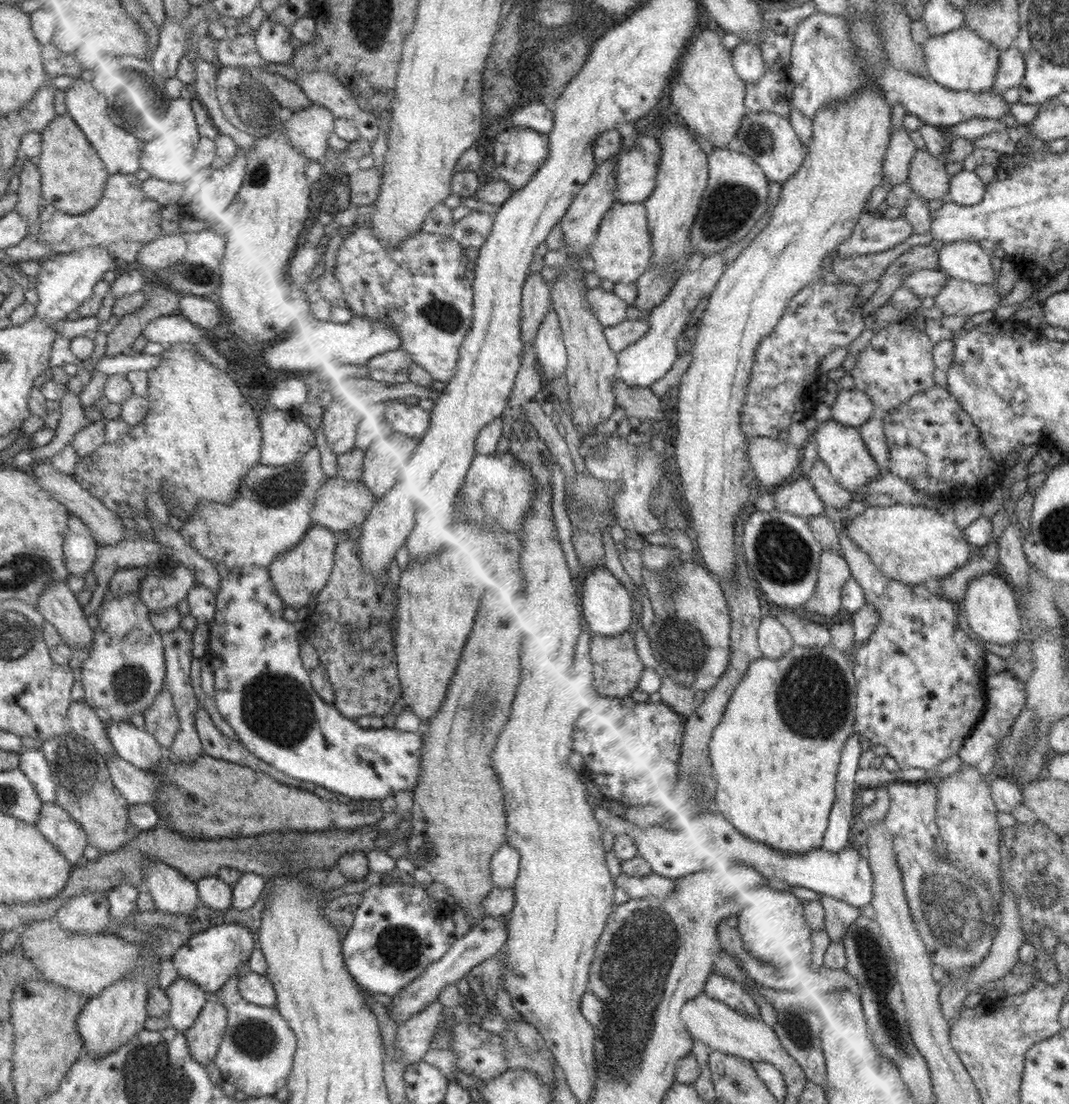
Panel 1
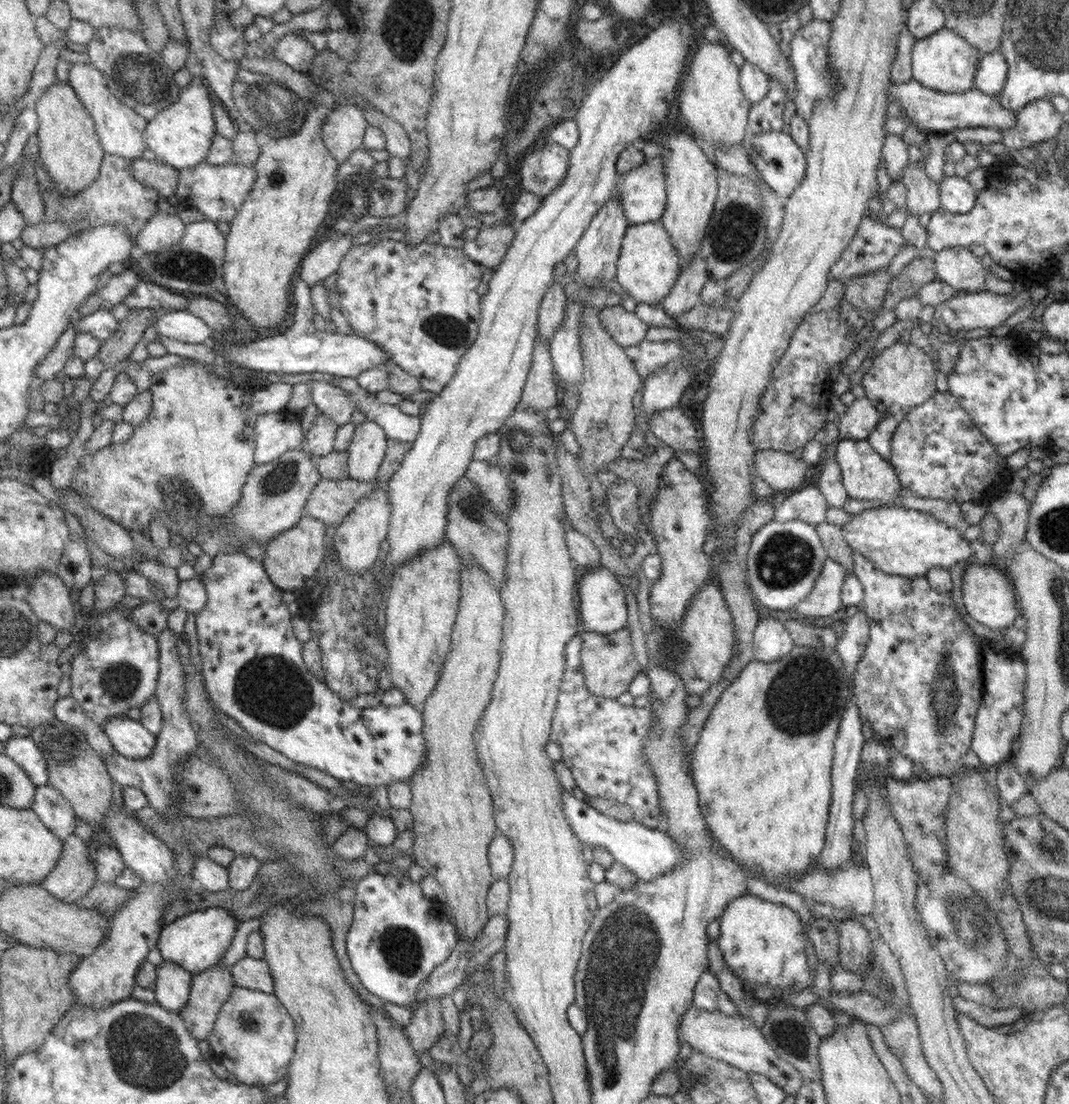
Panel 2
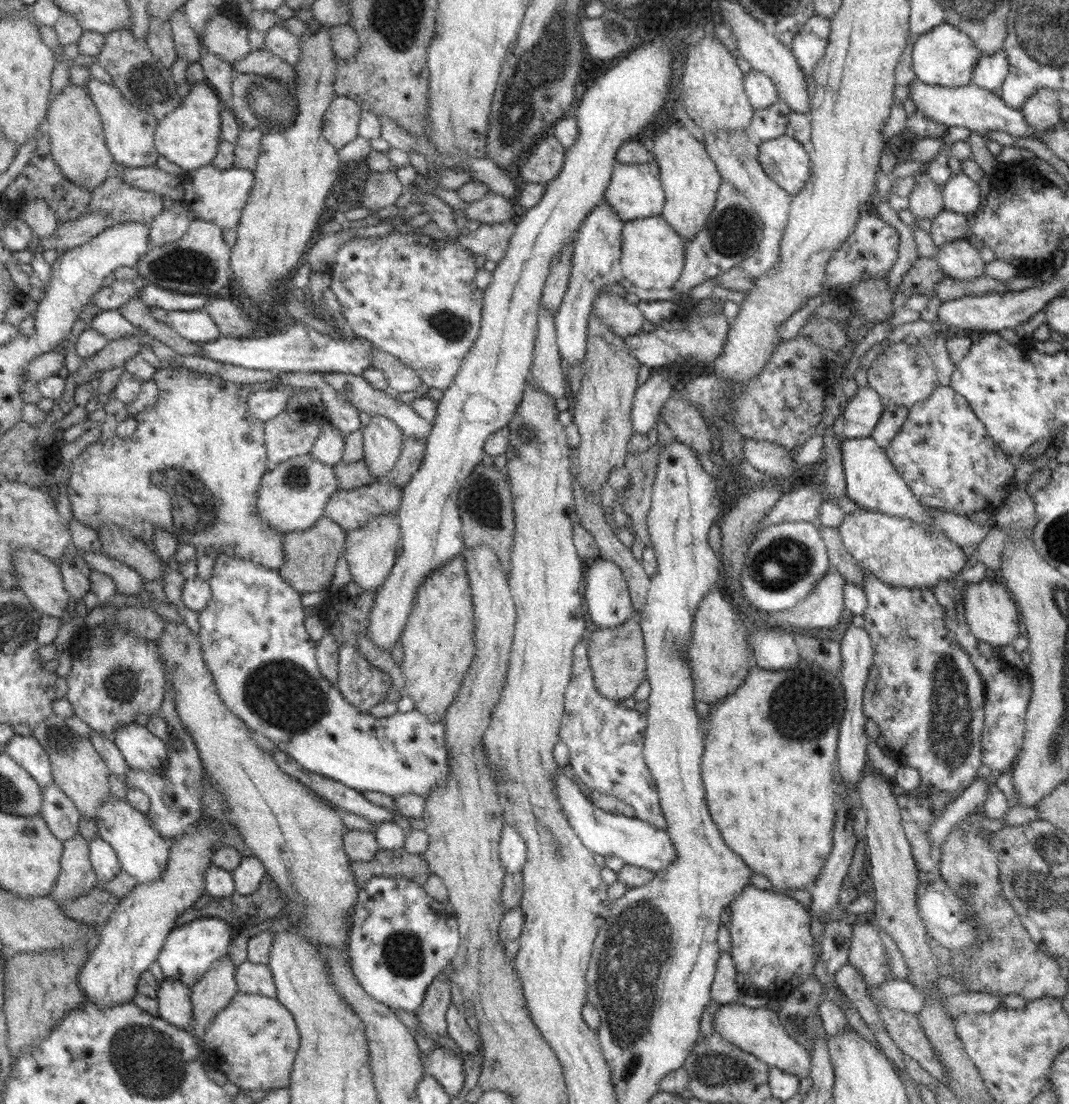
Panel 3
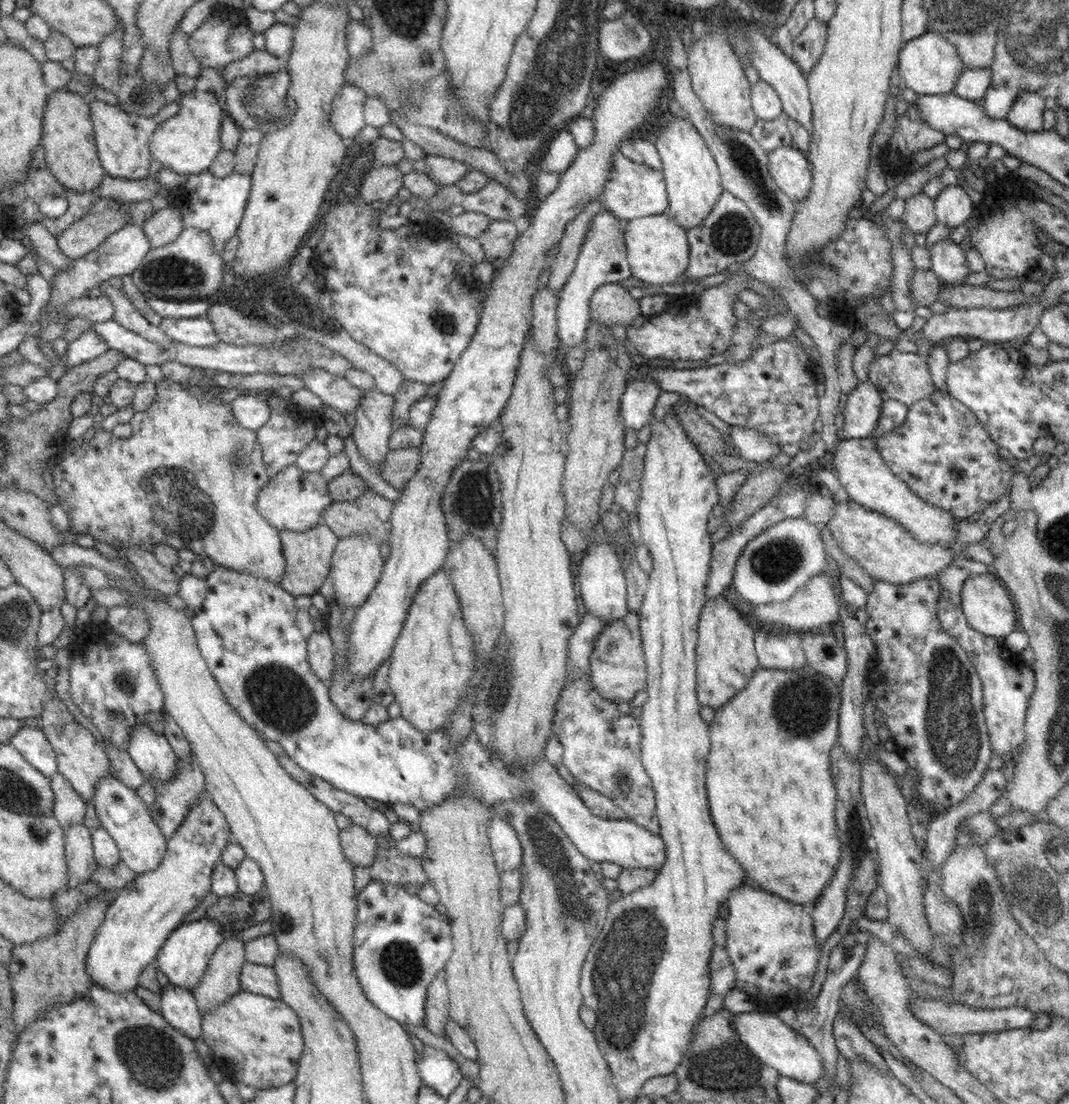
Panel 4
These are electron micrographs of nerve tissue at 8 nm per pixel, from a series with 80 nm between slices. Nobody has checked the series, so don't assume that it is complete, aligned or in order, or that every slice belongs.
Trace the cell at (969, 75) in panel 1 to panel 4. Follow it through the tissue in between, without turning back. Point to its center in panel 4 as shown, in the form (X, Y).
(929, 65)

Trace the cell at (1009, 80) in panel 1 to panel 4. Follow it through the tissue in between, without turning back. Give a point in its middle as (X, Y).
(973, 84)

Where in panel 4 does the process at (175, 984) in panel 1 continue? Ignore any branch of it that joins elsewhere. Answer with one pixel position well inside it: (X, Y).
(177, 1007)

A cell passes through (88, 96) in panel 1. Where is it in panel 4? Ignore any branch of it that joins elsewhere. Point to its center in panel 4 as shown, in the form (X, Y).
(122, 141)

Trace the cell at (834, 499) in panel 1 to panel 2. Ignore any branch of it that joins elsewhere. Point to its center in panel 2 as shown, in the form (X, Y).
(830, 485)

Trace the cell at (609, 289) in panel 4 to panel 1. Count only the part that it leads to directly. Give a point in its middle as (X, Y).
(606, 306)

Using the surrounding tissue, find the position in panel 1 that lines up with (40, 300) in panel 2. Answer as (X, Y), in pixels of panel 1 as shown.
(37, 305)

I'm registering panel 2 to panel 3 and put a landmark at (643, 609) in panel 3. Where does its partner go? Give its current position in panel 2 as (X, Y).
(641, 612)

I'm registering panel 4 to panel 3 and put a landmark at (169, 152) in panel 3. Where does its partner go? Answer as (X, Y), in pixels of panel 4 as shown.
(165, 161)

